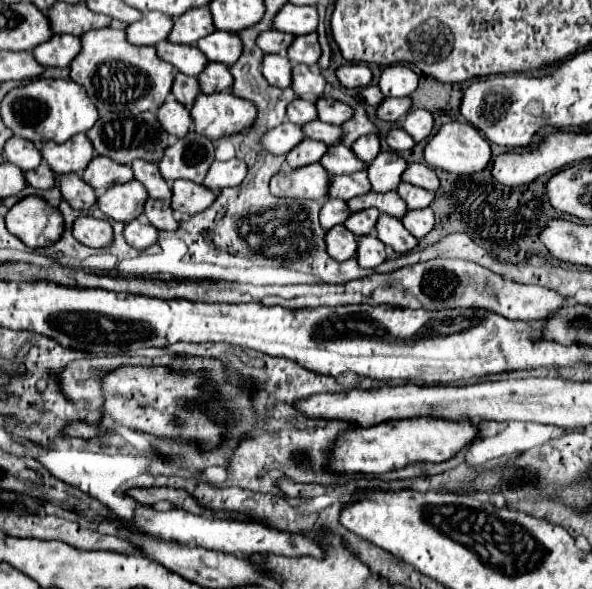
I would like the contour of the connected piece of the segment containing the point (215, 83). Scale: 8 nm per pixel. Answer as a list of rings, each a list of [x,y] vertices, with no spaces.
[[[208,62],[208,66],[198,74],[198,82],[200,82],[200,90],[204,94],[222,92],[232,86],[232,74],[230,74],[228,66],[218,64],[218,62]]]

